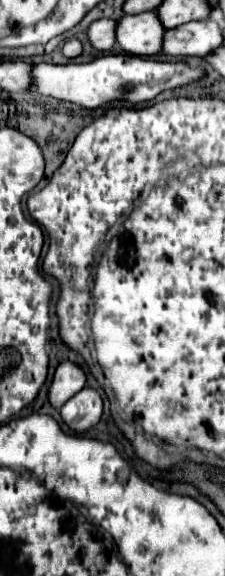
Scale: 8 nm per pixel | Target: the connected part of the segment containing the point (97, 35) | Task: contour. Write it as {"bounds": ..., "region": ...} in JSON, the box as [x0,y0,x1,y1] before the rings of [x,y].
{"bounds":[86,19,116,51],"region":[[[98,19],[94,21],[88,29],[86,29],[86,37],[90,41],[90,45],[98,51],[108,51],[114,47],[114,27],[116,21],[114,19]]]}

